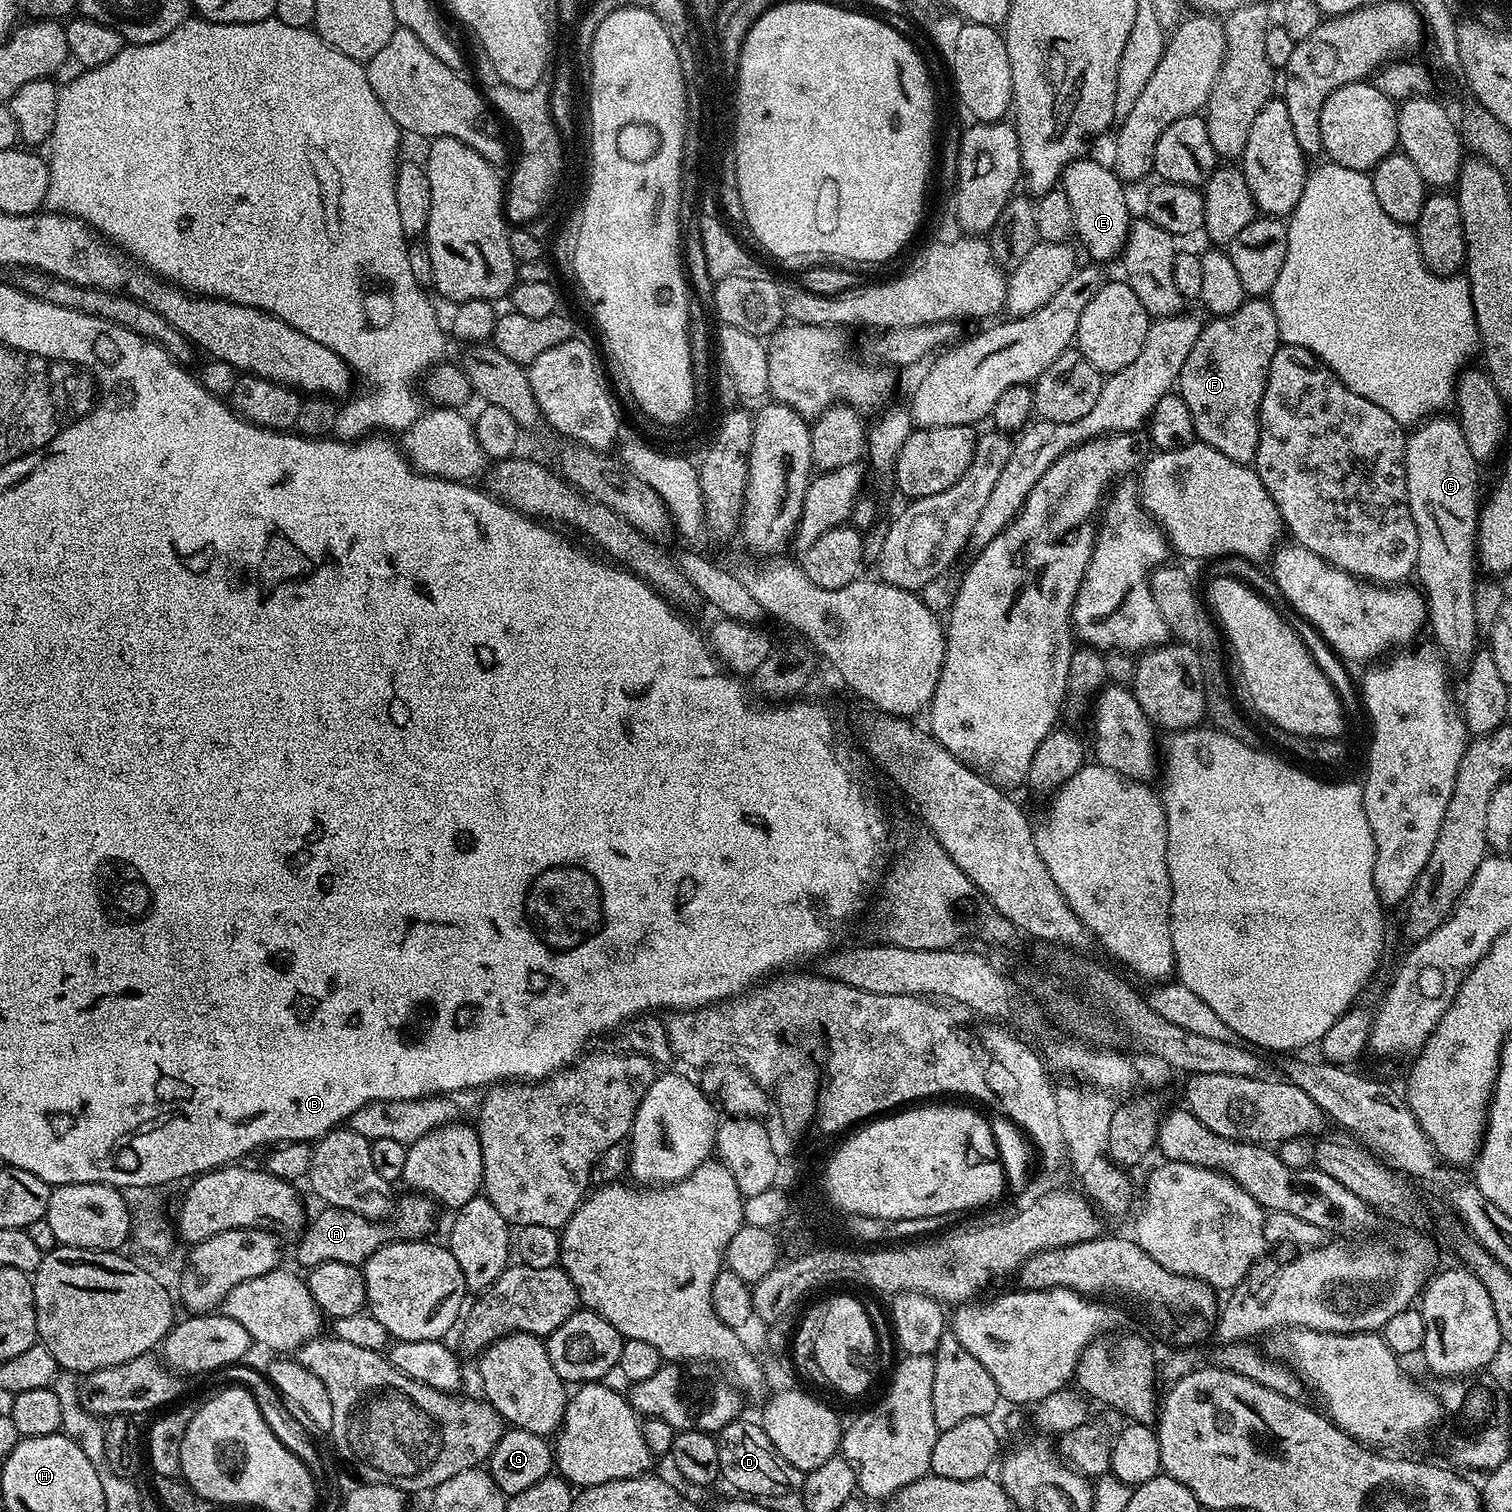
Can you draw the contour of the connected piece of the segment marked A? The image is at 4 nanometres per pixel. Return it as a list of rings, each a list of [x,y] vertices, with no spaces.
[[[407,1194],[400,1196],[398,1207],[394,1212],[393,1224],[379,1220],[367,1220],[362,1214],[351,1213],[350,1210],[321,1207],[316,1217],[307,1221],[306,1227],[299,1233],[300,1241],[296,1244],[296,1260],[311,1270],[322,1262],[346,1262],[347,1264],[363,1265],[364,1261],[377,1252],[383,1244],[391,1244],[398,1240],[422,1240],[429,1234],[432,1223],[436,1220],[437,1205],[423,1194]]]

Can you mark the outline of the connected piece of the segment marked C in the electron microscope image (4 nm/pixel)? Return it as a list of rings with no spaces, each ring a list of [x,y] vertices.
[[[1433,414],[1420,421],[1407,433],[1404,442],[1404,469],[1406,470],[1406,494],[1414,526],[1418,530],[1418,558],[1415,579],[1426,601],[1426,620],[1432,624],[1435,645],[1446,657],[1447,663],[1467,665],[1478,647],[1476,635],[1476,530],[1480,523],[1482,495],[1480,496],[1480,472],[1478,461],[1466,446],[1466,434],[1462,434],[1460,421],[1448,414]]]

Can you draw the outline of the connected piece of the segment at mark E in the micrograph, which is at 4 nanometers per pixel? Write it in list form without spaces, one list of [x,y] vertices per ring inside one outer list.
[[[1081,158],[1071,160],[1064,168],[1062,177],[1062,187],[1066,194],[1066,199],[1070,201],[1070,210],[1074,213],[1074,226],[1076,227],[1074,236],[1078,241],[1079,247],[1088,251],[1089,261],[1104,262],[1100,260],[1112,260],[1121,255],[1124,250],[1124,243],[1128,241],[1128,229],[1132,226],[1134,219],[1133,213],[1128,213],[1128,196],[1124,193],[1126,188],[1125,181],[1116,175],[1111,167],[1108,168],[1104,164],[1099,164],[1096,160],[1088,160],[1089,158]]]

